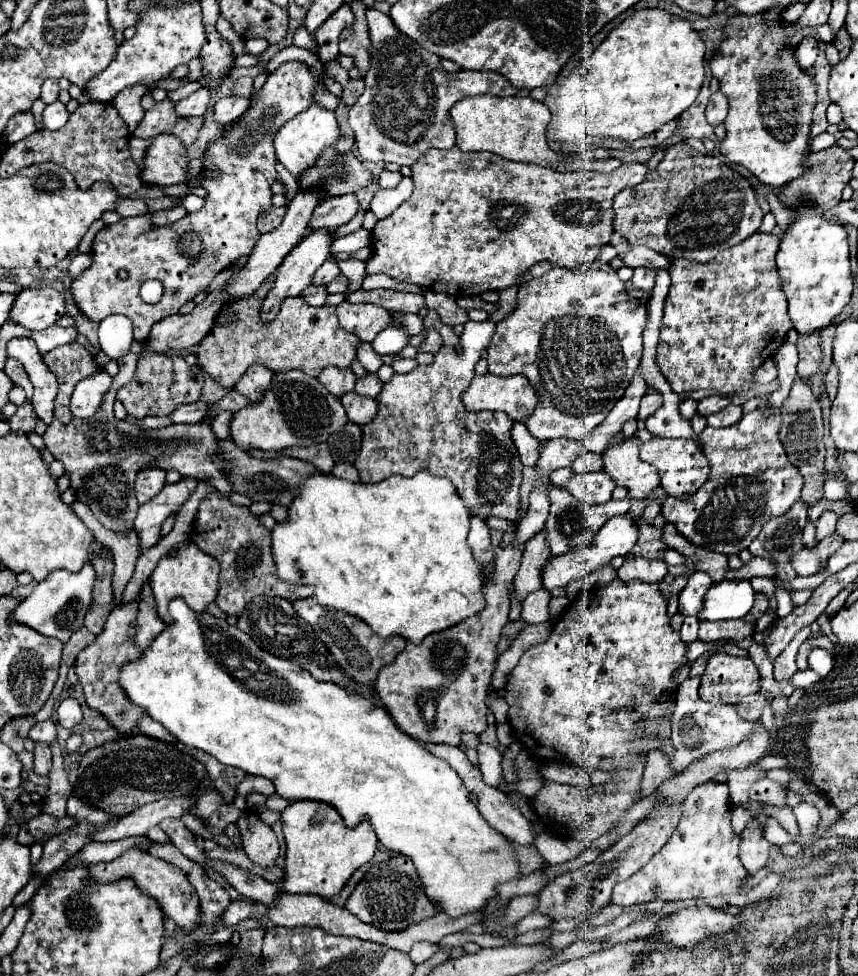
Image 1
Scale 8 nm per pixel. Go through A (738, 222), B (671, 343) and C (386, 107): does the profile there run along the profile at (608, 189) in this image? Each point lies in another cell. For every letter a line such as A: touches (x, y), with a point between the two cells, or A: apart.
A: touches (619, 192)
B: apart
C: touches (430, 149)

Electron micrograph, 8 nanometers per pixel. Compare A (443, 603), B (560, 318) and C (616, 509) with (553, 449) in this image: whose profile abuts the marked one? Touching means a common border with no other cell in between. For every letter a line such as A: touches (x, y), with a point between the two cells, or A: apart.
A: touches (456, 623)
B: touches (564, 437)
C: touches (549, 507)

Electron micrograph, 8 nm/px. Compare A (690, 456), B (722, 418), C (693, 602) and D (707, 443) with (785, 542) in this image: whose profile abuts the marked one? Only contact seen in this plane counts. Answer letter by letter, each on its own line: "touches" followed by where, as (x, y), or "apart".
A: apart
B: apart
C: apart
D: touches (769, 520)

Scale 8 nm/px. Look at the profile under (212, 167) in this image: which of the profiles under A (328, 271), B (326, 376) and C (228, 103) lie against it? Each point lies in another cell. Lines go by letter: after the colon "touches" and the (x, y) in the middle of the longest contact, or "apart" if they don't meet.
A: apart
B: apart
C: touches (241, 114)

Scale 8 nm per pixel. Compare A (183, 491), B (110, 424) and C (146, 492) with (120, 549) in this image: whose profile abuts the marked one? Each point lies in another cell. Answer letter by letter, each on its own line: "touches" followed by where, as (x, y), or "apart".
A: touches (136, 539)
B: touches (99, 522)
C: apart

